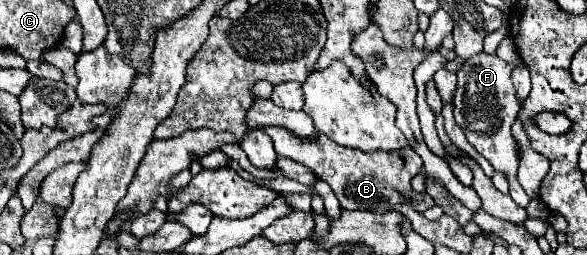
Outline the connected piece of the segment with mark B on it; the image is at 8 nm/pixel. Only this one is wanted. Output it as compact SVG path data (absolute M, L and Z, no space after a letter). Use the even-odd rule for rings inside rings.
M268 126L262 130L272 138L274 150L278 156L286 156L286 158L292 158L294 162L304 164L316 174L316 178L328 182L336 198L340 200L342 208L388 212L394 208L394 204L400 204L400 202L408 204L404 196L412 196L412 206L418 212L424 212L434 206L434 200L428 194L418 194L410 186L410 180L422 170L422 160L420 156L416 156L416 152L412 152L410 146L402 148L400 152L386 152L386 150L360 152L356 148L340 146L324 134L318 134L314 138L300 138L280 126Z

